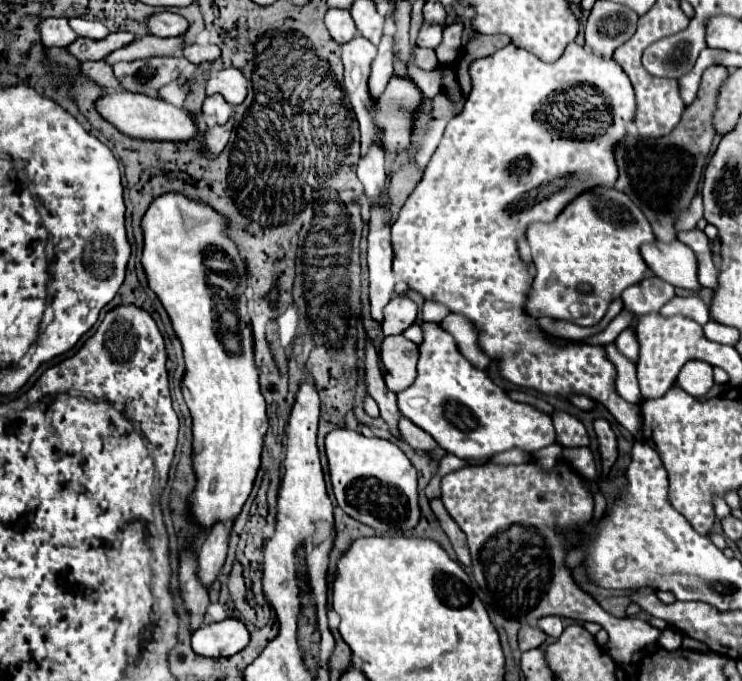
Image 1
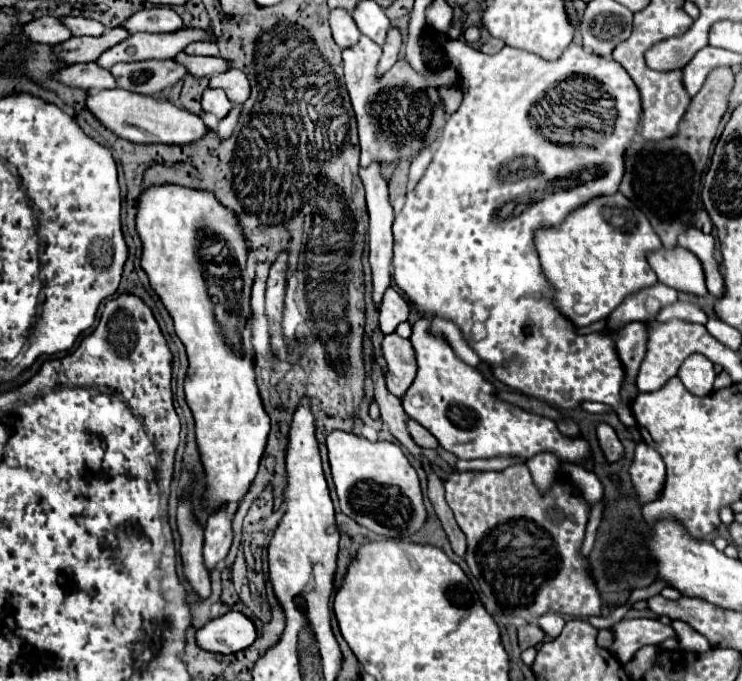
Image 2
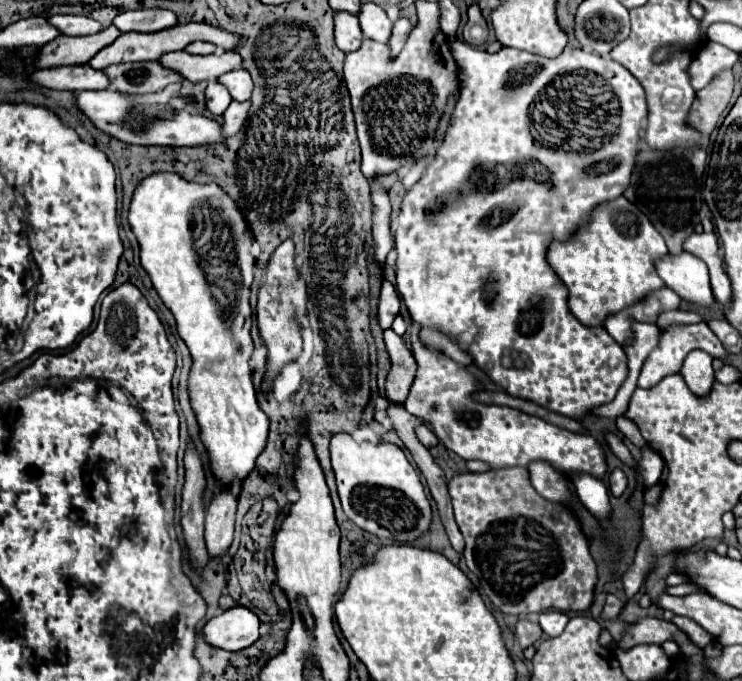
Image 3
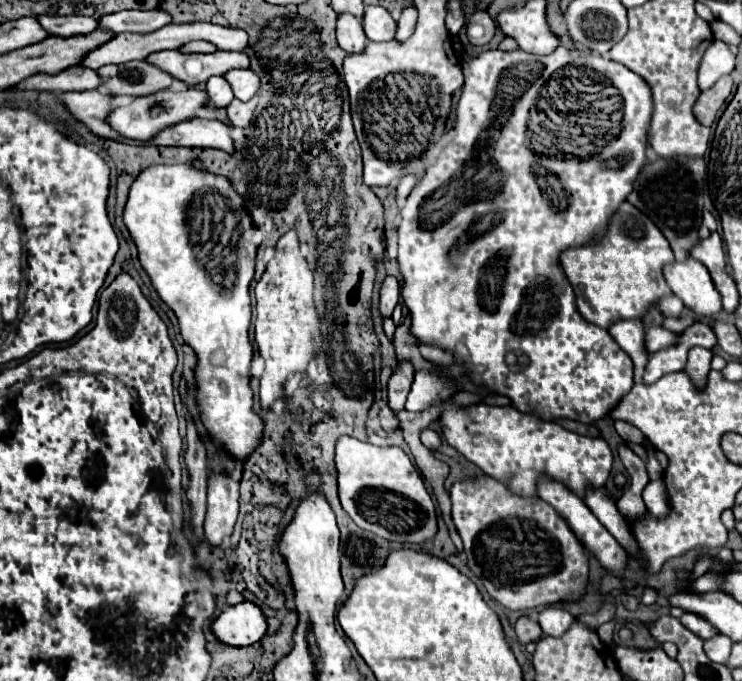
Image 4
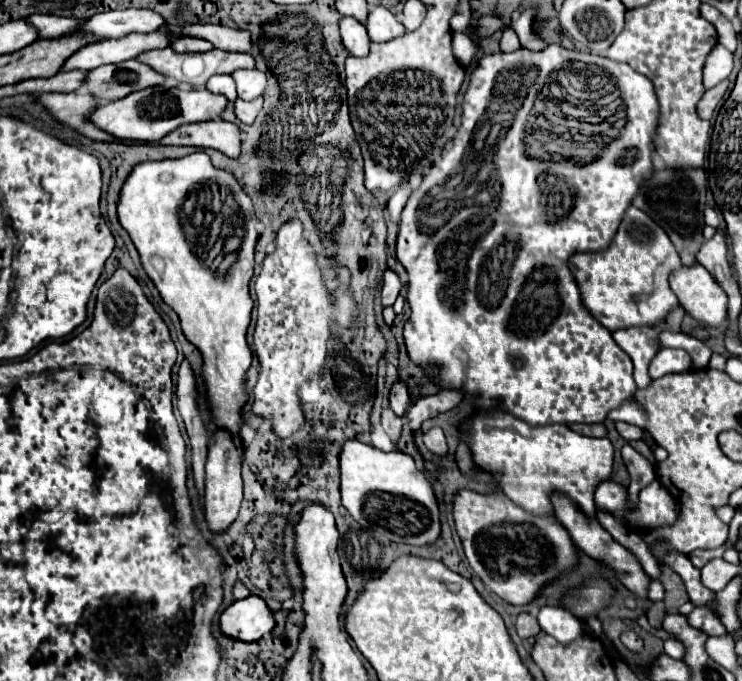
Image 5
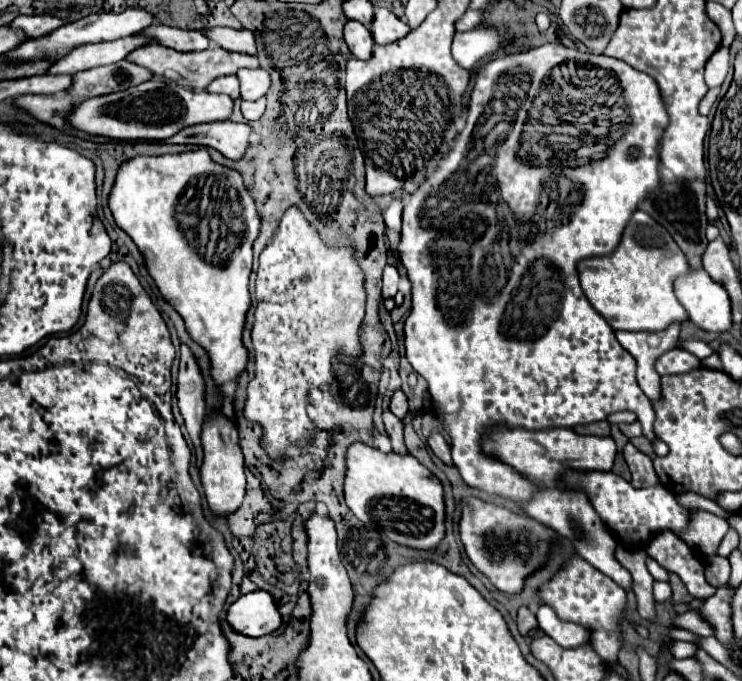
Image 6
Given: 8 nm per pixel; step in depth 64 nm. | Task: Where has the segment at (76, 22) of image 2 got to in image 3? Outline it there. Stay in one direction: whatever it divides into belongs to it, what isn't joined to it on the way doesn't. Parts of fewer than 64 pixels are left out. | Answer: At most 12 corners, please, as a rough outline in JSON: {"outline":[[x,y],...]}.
{"outline":[[48,16],[64,36],[86,36],[102,28],[88,16]]}

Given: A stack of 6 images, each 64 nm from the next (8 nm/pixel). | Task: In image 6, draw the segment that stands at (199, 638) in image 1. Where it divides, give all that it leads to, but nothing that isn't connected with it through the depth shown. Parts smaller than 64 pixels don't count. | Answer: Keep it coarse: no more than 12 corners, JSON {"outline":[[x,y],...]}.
{"outline":[[266,590],[240,596],[226,614],[244,636],[280,628],[276,598]]}

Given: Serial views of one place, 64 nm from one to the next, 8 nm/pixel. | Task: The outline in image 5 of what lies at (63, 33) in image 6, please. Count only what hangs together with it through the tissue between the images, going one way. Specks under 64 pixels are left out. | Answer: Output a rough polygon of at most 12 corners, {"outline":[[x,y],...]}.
{"outline":[[152,10],[90,16],[80,34],[118,38],[156,32],[164,18]]}

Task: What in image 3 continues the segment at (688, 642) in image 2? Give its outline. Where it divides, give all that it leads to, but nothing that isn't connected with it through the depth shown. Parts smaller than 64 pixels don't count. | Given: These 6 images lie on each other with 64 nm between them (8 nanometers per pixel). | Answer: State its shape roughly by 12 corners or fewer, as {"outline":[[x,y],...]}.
{"outline":[[674,616],[684,632],[696,646],[704,648],[712,642],[712,636],[704,632],[694,620]]}

